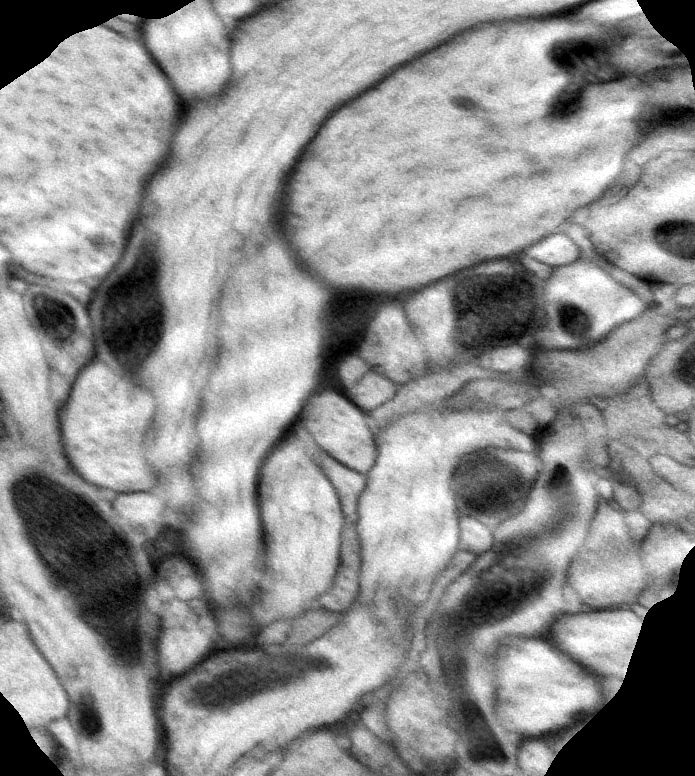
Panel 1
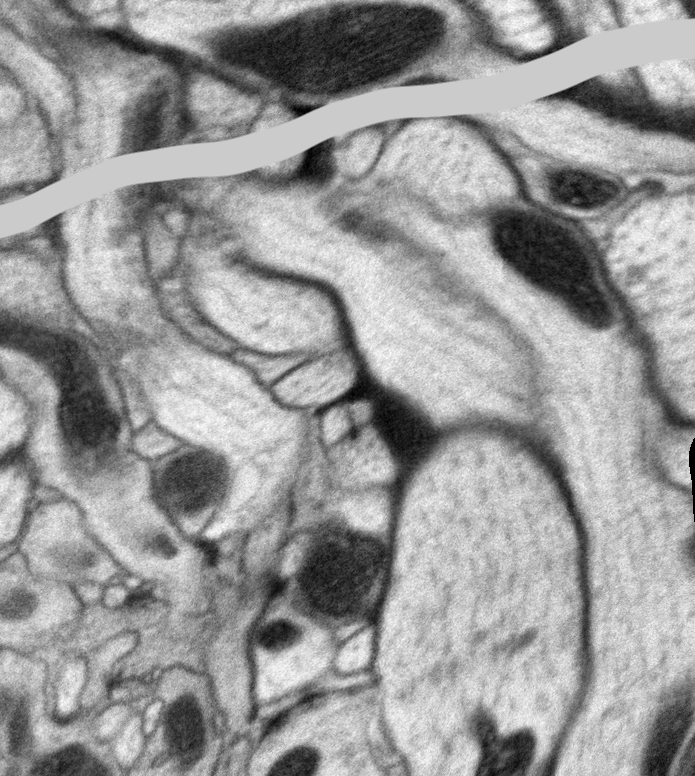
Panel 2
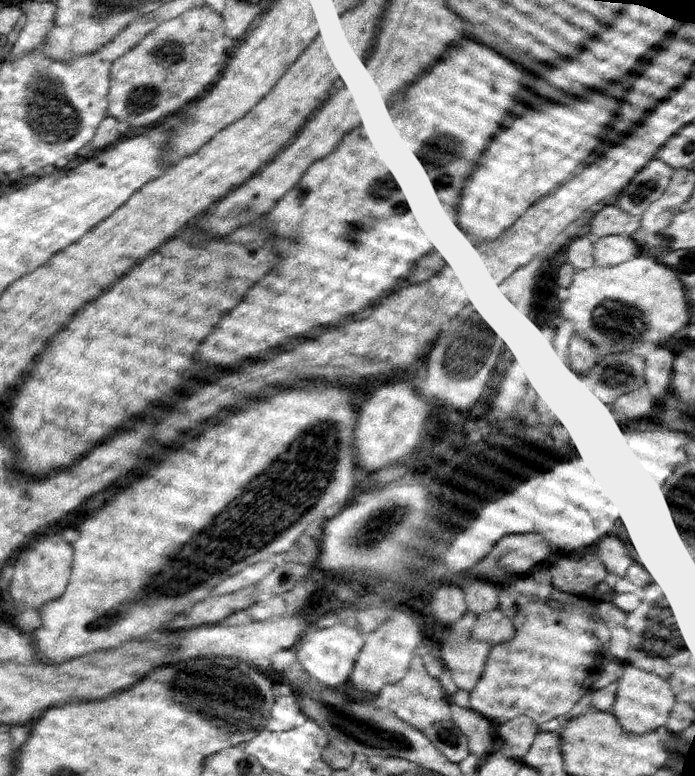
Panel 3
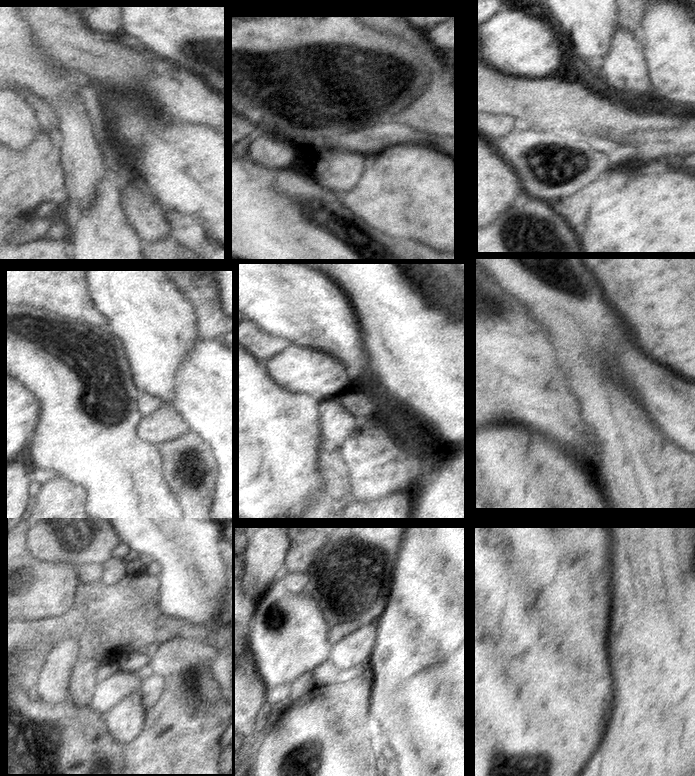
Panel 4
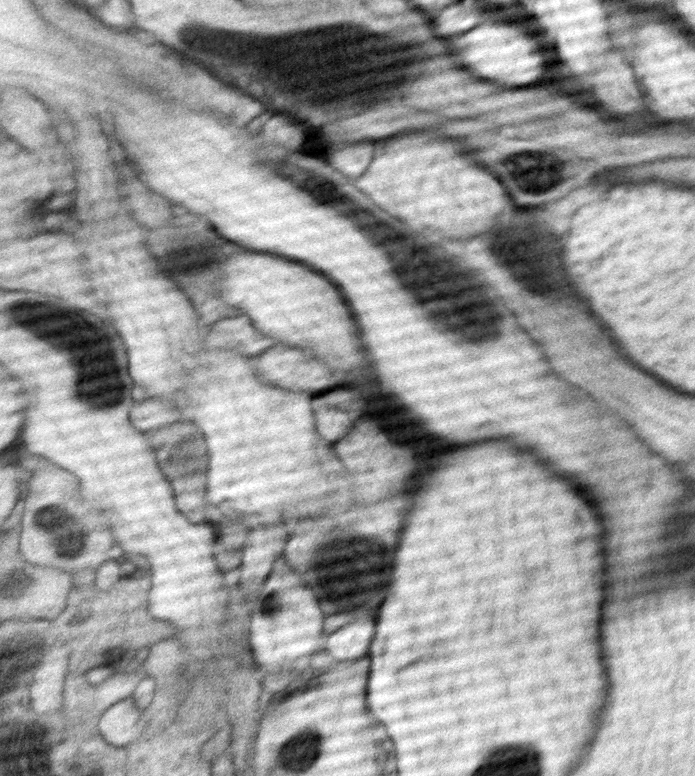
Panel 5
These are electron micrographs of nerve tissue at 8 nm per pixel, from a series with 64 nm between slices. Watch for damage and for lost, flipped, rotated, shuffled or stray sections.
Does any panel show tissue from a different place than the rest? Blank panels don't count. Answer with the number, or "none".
3

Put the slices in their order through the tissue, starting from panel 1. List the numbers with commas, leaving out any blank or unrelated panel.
1, 2, 4, 5

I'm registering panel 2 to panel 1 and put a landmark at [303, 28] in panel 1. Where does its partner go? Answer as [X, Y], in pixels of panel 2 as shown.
[664, 553]

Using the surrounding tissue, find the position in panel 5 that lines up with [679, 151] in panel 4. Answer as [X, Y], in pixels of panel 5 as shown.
[665, 158]

